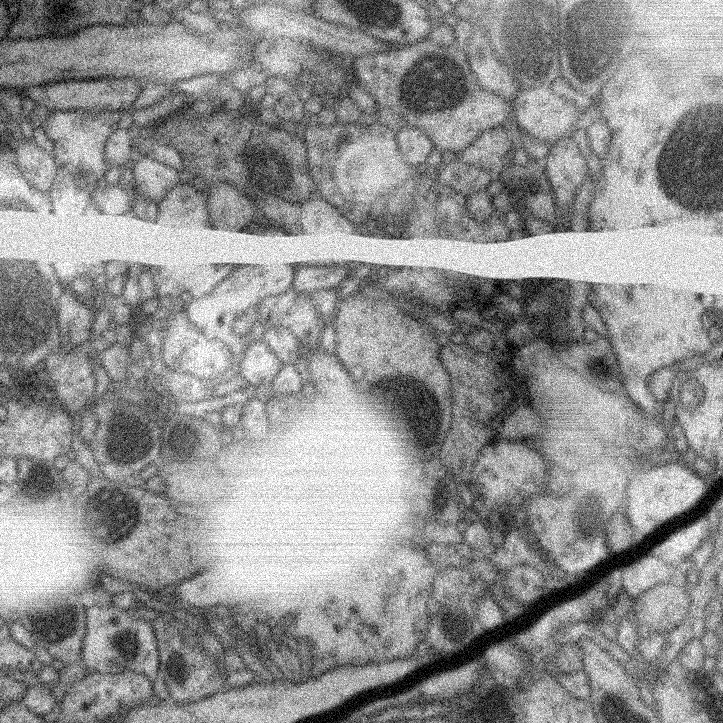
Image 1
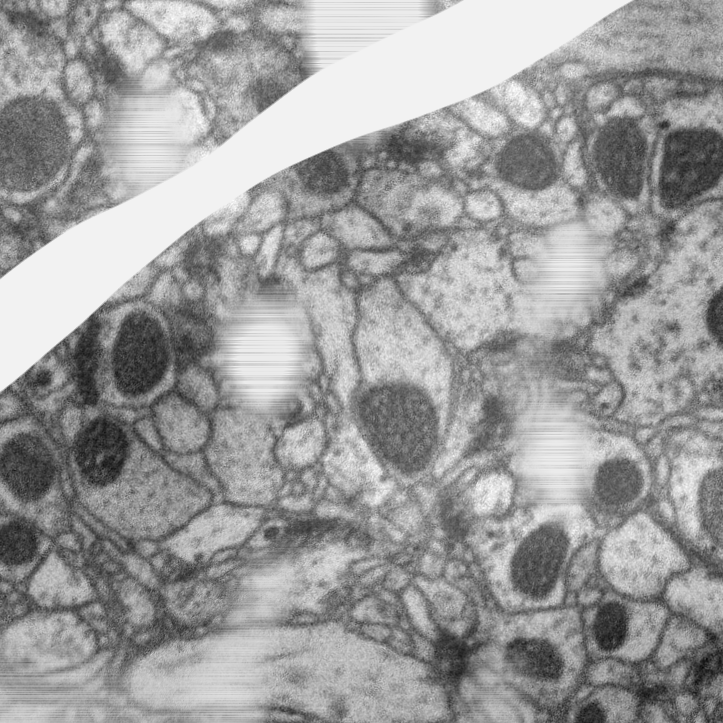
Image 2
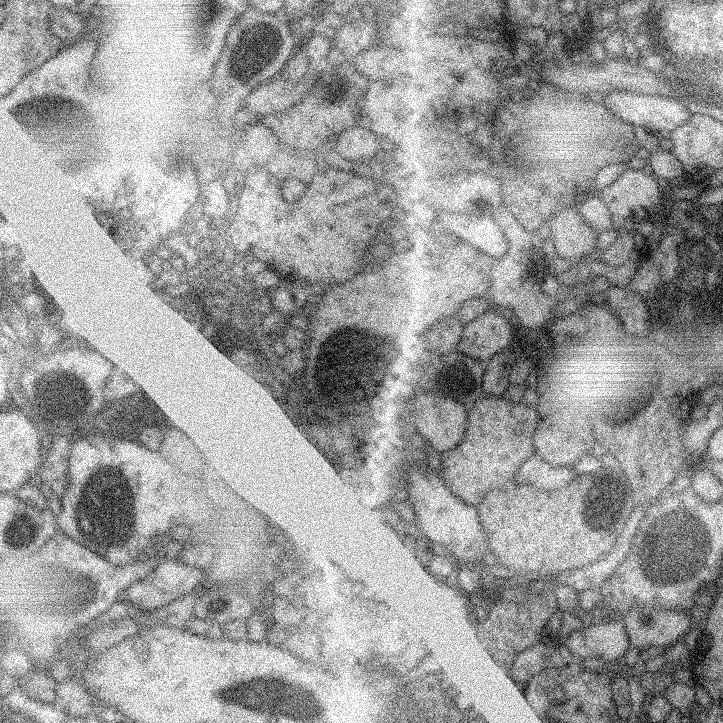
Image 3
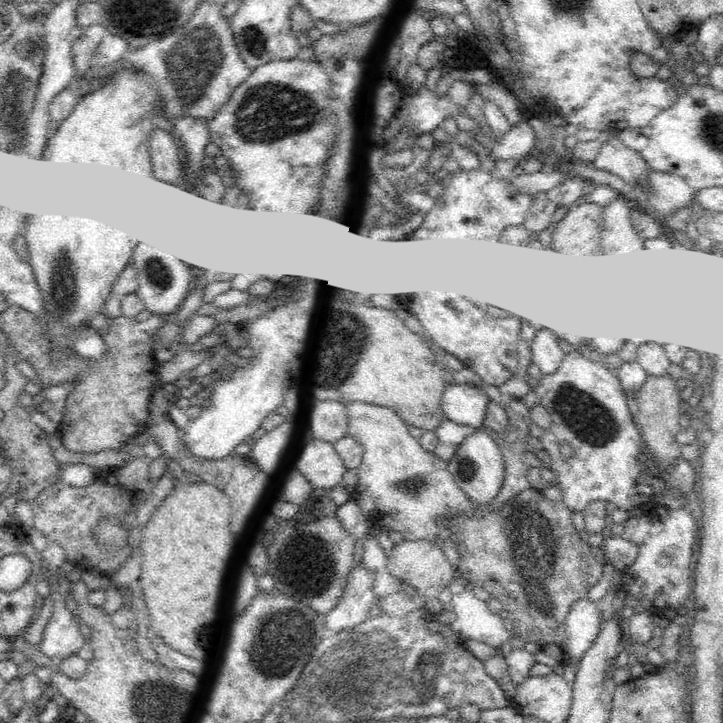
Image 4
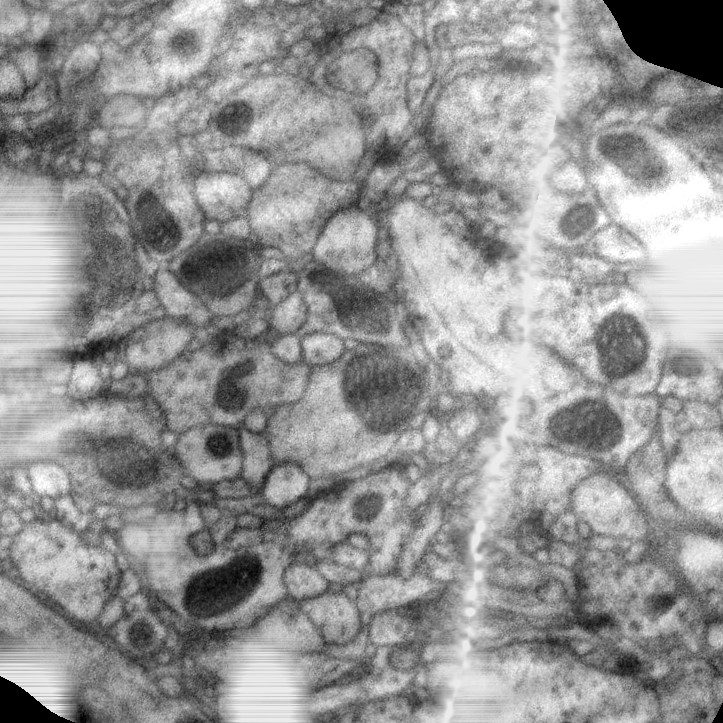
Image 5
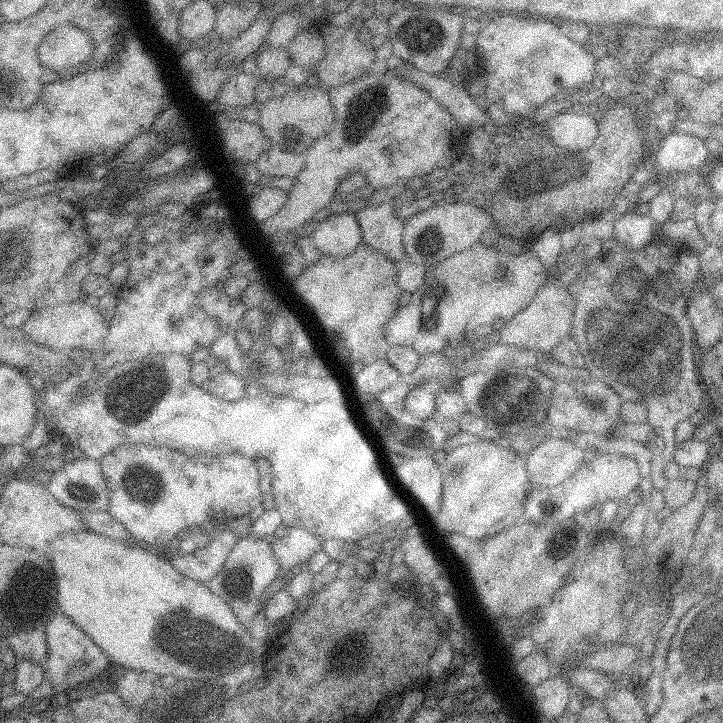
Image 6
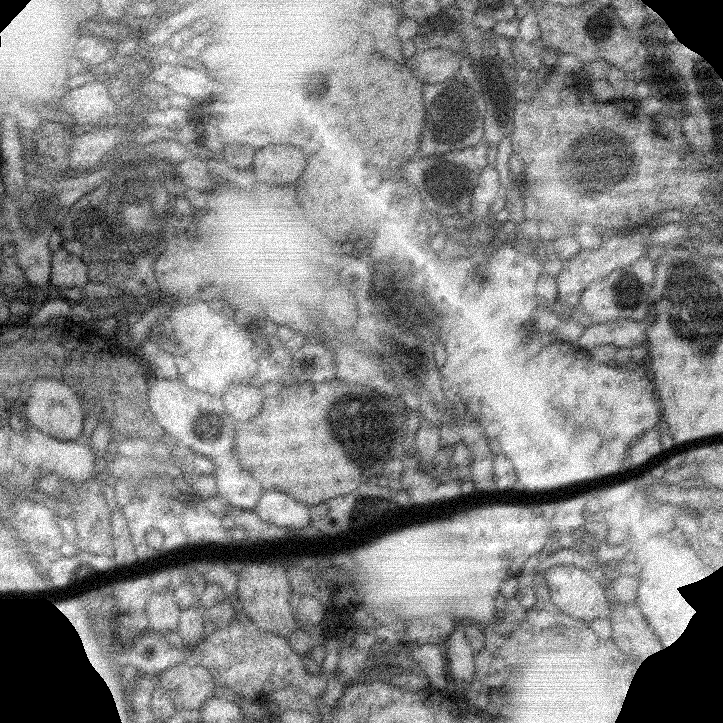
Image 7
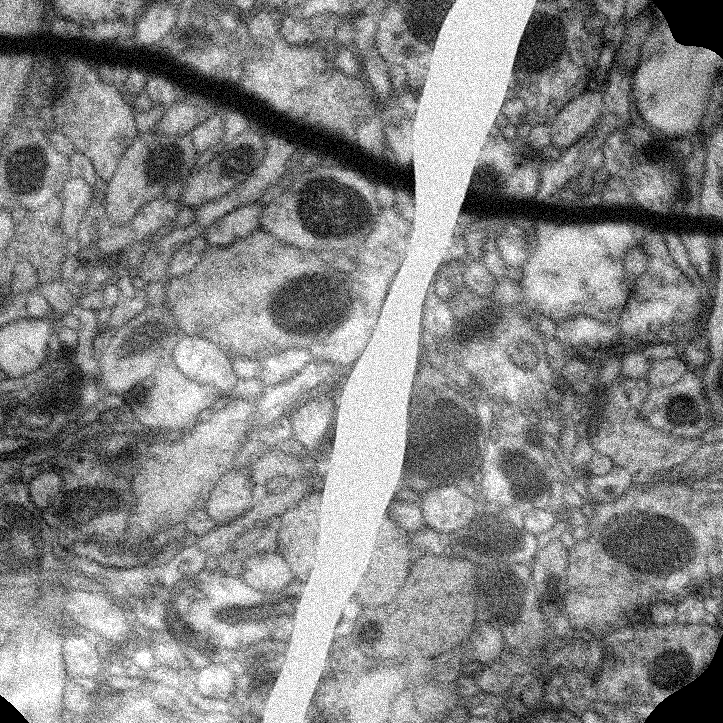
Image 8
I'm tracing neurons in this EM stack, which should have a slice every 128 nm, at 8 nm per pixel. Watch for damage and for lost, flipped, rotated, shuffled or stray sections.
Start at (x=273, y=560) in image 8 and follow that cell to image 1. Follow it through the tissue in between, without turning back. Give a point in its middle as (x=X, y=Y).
(x=197, y=483)

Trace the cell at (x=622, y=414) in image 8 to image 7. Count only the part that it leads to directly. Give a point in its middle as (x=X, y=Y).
(x=587, y=264)

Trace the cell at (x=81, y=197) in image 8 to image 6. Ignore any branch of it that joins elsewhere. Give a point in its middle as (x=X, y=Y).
(x=463, y=106)

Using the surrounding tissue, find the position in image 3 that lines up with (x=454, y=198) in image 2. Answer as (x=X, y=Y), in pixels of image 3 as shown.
(x=391, y=153)

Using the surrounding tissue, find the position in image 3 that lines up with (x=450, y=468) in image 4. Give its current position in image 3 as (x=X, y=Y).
(x=482, y=216)

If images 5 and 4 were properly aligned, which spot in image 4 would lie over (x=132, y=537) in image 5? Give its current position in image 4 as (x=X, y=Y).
(x=594, y=513)

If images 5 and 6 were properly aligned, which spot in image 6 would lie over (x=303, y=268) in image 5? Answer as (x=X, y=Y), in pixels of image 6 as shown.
(x=438, y=438)

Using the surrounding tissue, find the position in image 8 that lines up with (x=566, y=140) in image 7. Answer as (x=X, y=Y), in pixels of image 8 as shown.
(x=616, y=563)

